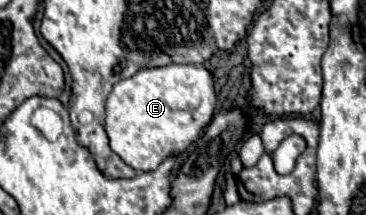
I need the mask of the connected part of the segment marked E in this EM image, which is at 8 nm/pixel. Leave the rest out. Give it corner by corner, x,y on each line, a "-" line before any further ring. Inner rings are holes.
165,65
155,69
141,69
133,77
119,81
107,97
105,129
111,141
111,149
135,171
155,171
169,155
181,155
191,143
195,143
201,131
211,123
217,95
213,73
201,65

